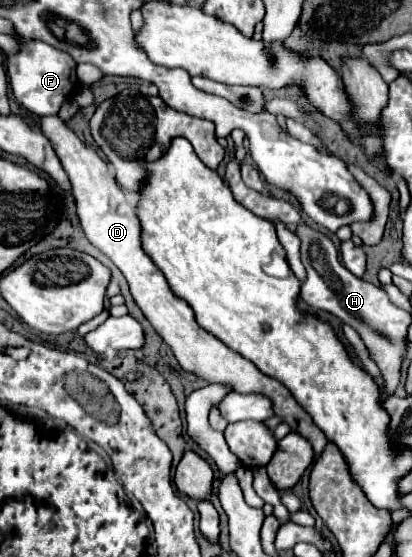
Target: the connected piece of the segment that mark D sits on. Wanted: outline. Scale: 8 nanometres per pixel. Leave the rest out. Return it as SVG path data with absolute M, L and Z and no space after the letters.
M57 115L53 117L39 117L39 129L49 137L71 185L73 185L73 197L77 201L77 215L81 221L81 227L85 231L85 237L101 251L105 253L125 275L131 295L139 309L143 311L145 319L153 325L153 329L159 333L159 337L171 347L175 359L179 365L195 373L197 377L205 379L207 383L219 383L229 387L231 391L237 393L261 393L273 401L273 413L283 419L291 427L291 431L303 435L315 451L315 459L323 453L327 445L325 433L311 421L309 413L301 409L301 405L293 399L289 389L281 385L279 381L263 375L251 361L245 361L241 355L225 347L217 337L213 337L209 331L201 329L195 321L195 313L191 305L185 303L185 299L177 297L173 289L169 287L165 275L153 259L143 251L141 245L141 221L137 217L137 209L131 207L127 201L125 191L117 185L113 173L109 171L107 163L93 151L89 149Z

